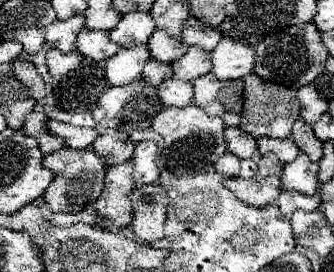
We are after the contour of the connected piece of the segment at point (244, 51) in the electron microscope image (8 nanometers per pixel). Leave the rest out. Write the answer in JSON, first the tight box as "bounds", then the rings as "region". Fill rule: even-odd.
{"bounds":[210,37,254,81],"region":[[[222,37],[222,41],[210,53],[212,73],[218,77],[218,81],[246,77],[254,67],[254,59],[254,49],[250,45],[238,43],[230,37]]]}

